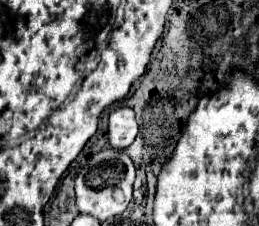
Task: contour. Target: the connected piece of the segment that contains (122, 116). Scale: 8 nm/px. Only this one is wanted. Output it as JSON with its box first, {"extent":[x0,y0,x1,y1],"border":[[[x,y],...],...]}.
{"extent":[108,108,138,150],"border":[[[116,108],[110,114],[110,126],[108,126],[108,138],[110,146],[114,150],[124,150],[128,148],[138,134],[138,124],[134,118],[132,108]]]}

